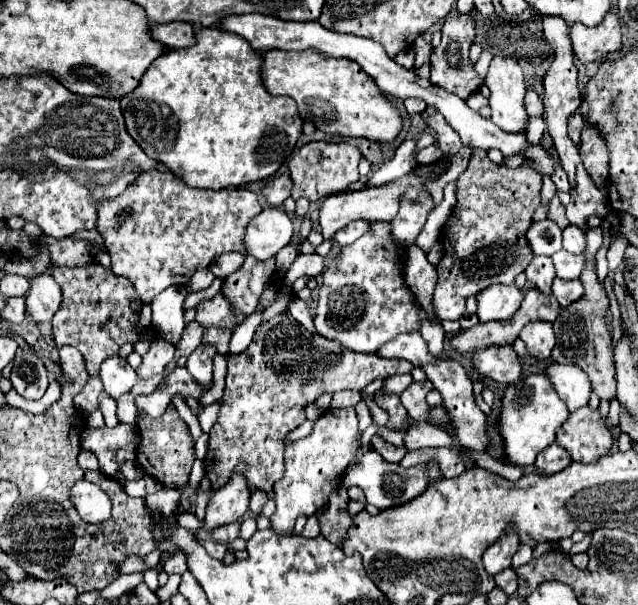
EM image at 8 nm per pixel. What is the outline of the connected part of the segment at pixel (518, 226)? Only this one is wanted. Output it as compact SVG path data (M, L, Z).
M475 149L465 173L459 175L457 183L457 203L451 209L449 219L441 227L439 243L443 247L443 257L439 259L439 281L435 287L435 311L441 321L457 321L465 315L465 301L471 295L481 293L493 283L513 283L513 279L525 271L533 259L533 251L525 239L531 225L531 215L541 201L541 181L543 177L531 167L501 167L489 161L485 149Z

